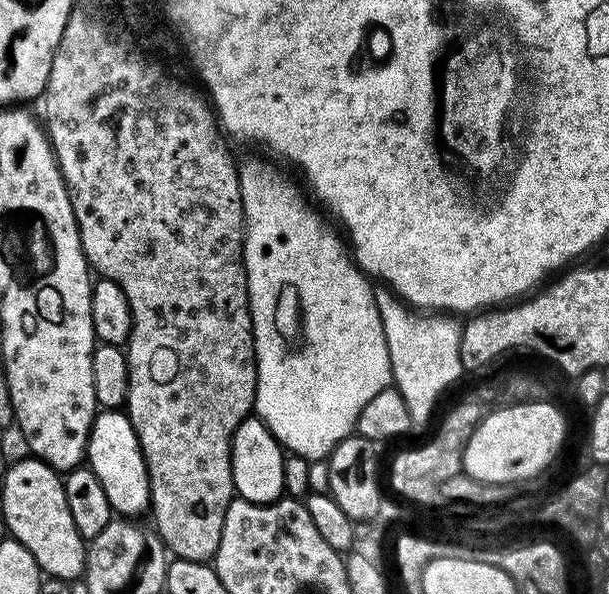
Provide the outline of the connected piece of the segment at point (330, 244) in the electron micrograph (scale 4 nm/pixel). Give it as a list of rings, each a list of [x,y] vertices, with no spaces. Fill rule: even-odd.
[[[251,160],[248,164],[240,163],[239,185],[241,186],[241,202],[243,203],[243,219],[245,235],[243,237],[243,262],[247,269],[247,293],[251,303],[251,329],[255,335],[255,365],[257,366],[257,382],[255,383],[254,415],[264,420],[267,428],[275,439],[283,445],[288,453],[304,456],[308,462],[316,462],[330,457],[335,447],[345,437],[356,431],[361,410],[365,410],[368,402],[379,391],[392,383],[389,350],[385,338],[383,323],[384,314],[379,313],[379,304],[375,301],[375,292],[371,289],[368,273],[357,263],[352,249],[339,237],[339,232],[331,224],[323,221],[323,216],[315,208],[307,205],[305,197],[299,193],[299,188],[291,180],[286,180],[275,168],[262,164],[259,160]]]

